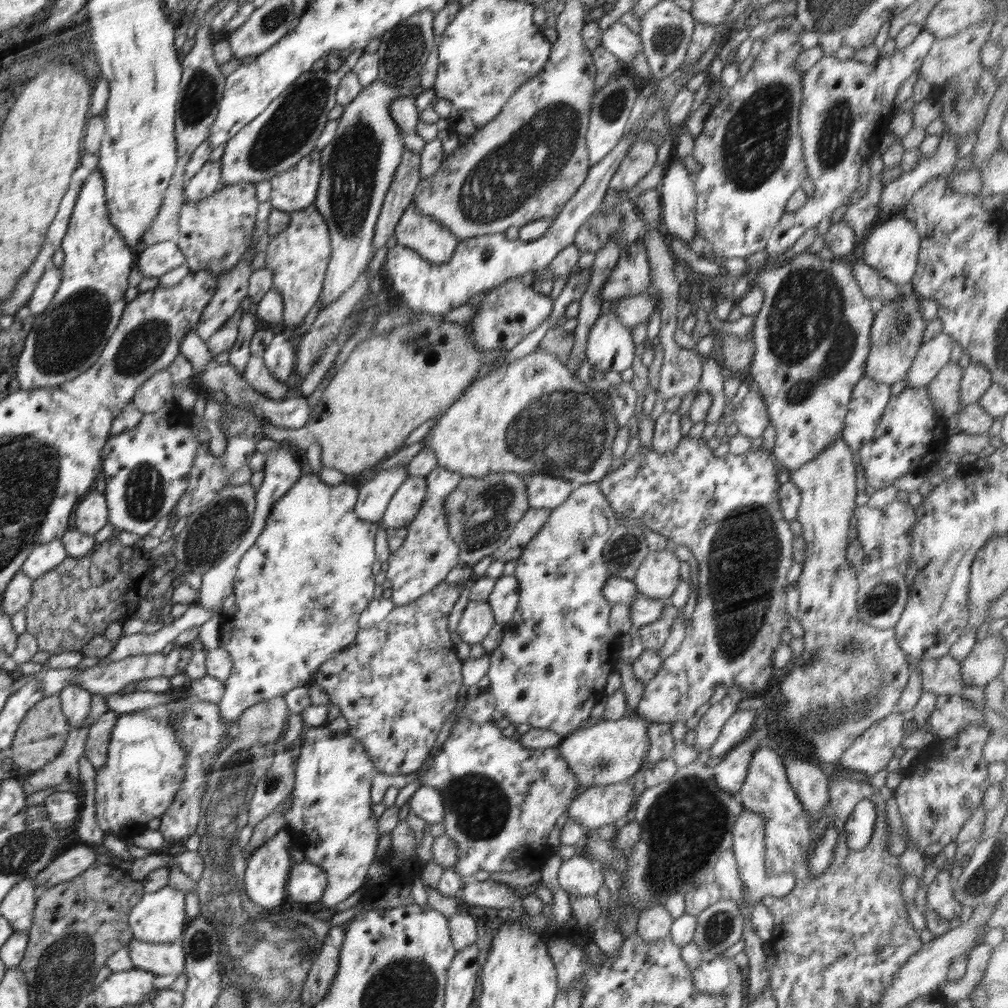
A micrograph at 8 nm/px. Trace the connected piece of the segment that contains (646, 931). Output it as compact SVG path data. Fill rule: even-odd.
M665 905L646 908L639 914L636 933L642 940L653 944L669 934L673 922L674 918Z

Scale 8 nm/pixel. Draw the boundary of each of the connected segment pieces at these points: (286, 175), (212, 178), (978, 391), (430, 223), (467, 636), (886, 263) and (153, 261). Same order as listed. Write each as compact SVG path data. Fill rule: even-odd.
M314 148L292 168L270 179L270 205L287 213L311 206L321 179L321 151Z
M208 161L186 182L184 191L186 205L198 204L216 192L216 189L222 184L221 168L222 163L220 161Z
M971 360L966 369L963 370L960 381L959 406L964 408L969 404L977 403L991 384L991 374L988 369L982 363Z
M413 202L404 211L393 235L398 245L414 249L432 264L444 264L450 260L459 241L448 227L417 212Z
M470 601L463 610L457 632L469 645L478 644L495 623L495 616L487 601Z
M894 214L870 230L864 242L863 261L882 278L897 284L908 283L914 276L920 248L920 235L915 224L904 214Z
M176 238L140 248L138 268L143 278L160 278L182 264L185 264L185 256Z

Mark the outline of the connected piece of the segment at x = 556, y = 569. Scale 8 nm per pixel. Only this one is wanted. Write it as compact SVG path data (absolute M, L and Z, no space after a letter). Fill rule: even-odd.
M588 483L582 485L575 485L570 496L556 508L550 510L548 520L546 524L542 526L537 536L534 536L534 540L528 544L527 549L522 552L522 555L516 559L516 578L518 578L518 607L514 611L512 618L508 623L504 623L502 629L502 642L488 654L490 665L488 678L490 678L490 684L488 690L495 696L495 709L500 710L503 714L503 718L508 718L511 723L530 724L531 728L546 728L559 734L562 739L567 737L573 730L577 730L579 726L583 726L585 720L590 716L590 711L594 708L594 705L600 700L604 699L606 695L605 686L607 678L610 674L616 670L615 663L619 659L619 647L622 639L614 632L609 623L609 614L611 611L611 605L606 601L606 598L602 596L602 589L606 585L606 580L610 577L607 564L603 560L603 550L605 543L614 530L620 525L616 519L616 514L610 503L606 500L606 497L600 492L598 483ZM596 520L606 520L606 528L595 528Z

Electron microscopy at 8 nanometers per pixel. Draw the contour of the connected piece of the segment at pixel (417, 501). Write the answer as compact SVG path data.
M424 476L407 477L390 499L381 522L384 528L408 527L418 516L421 504L427 493Z

